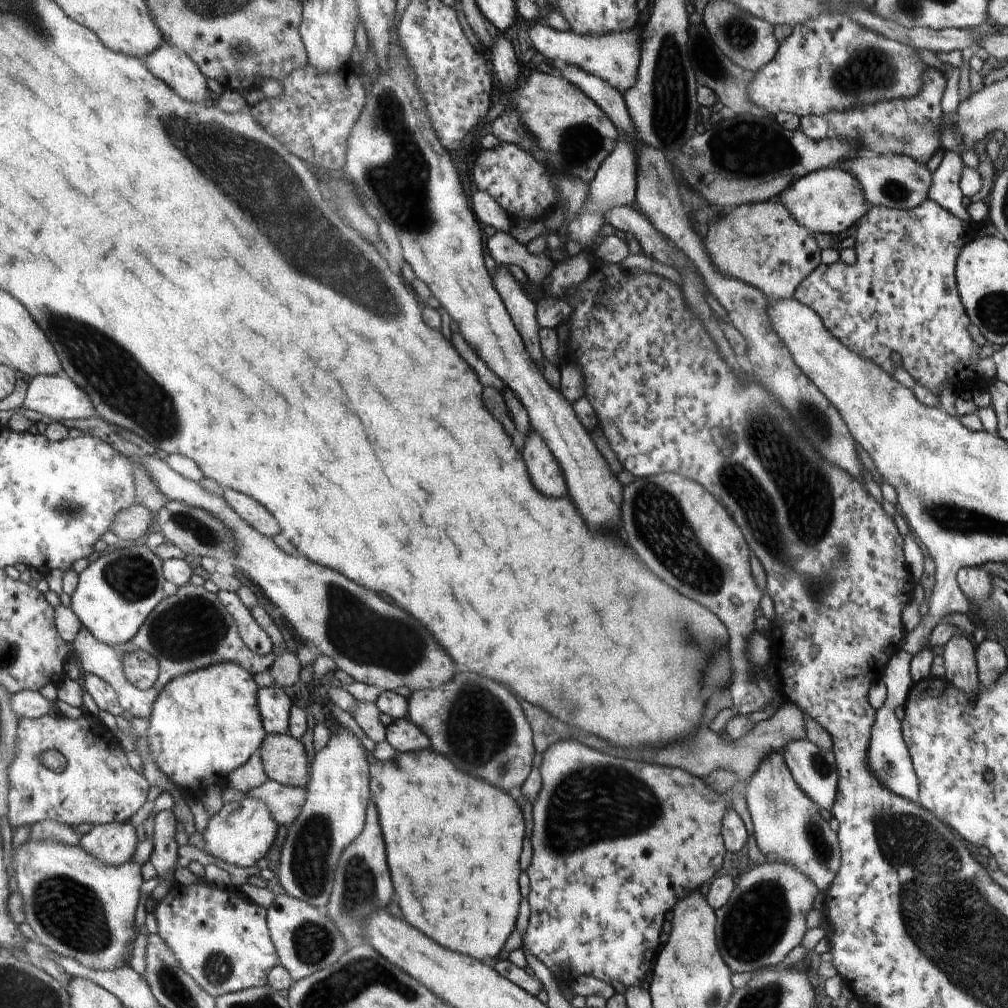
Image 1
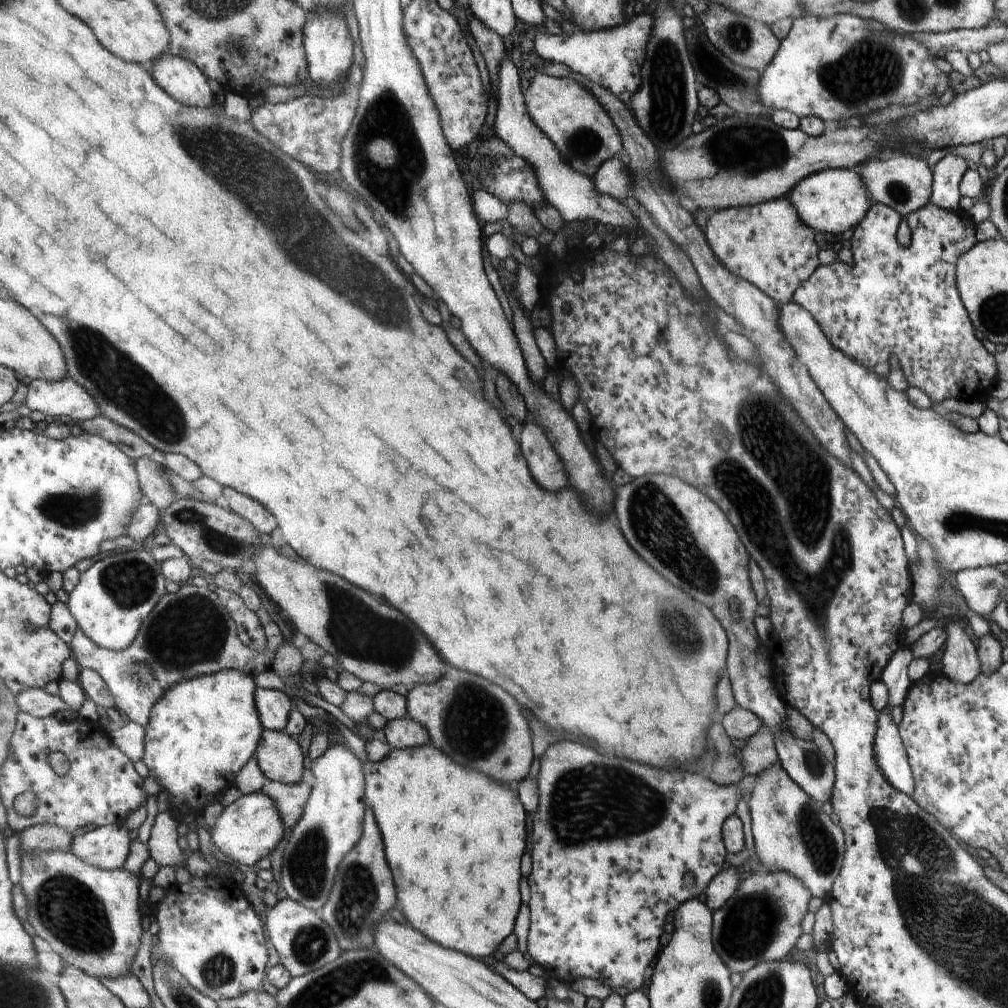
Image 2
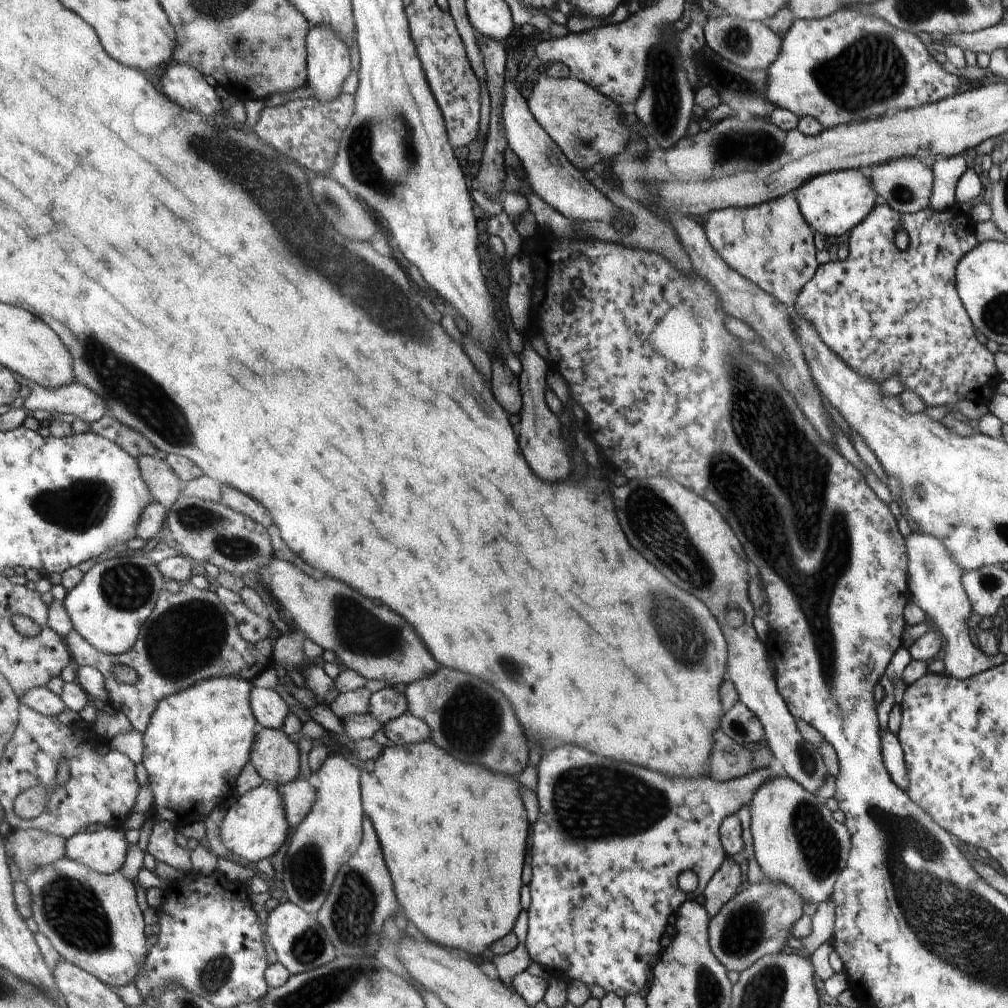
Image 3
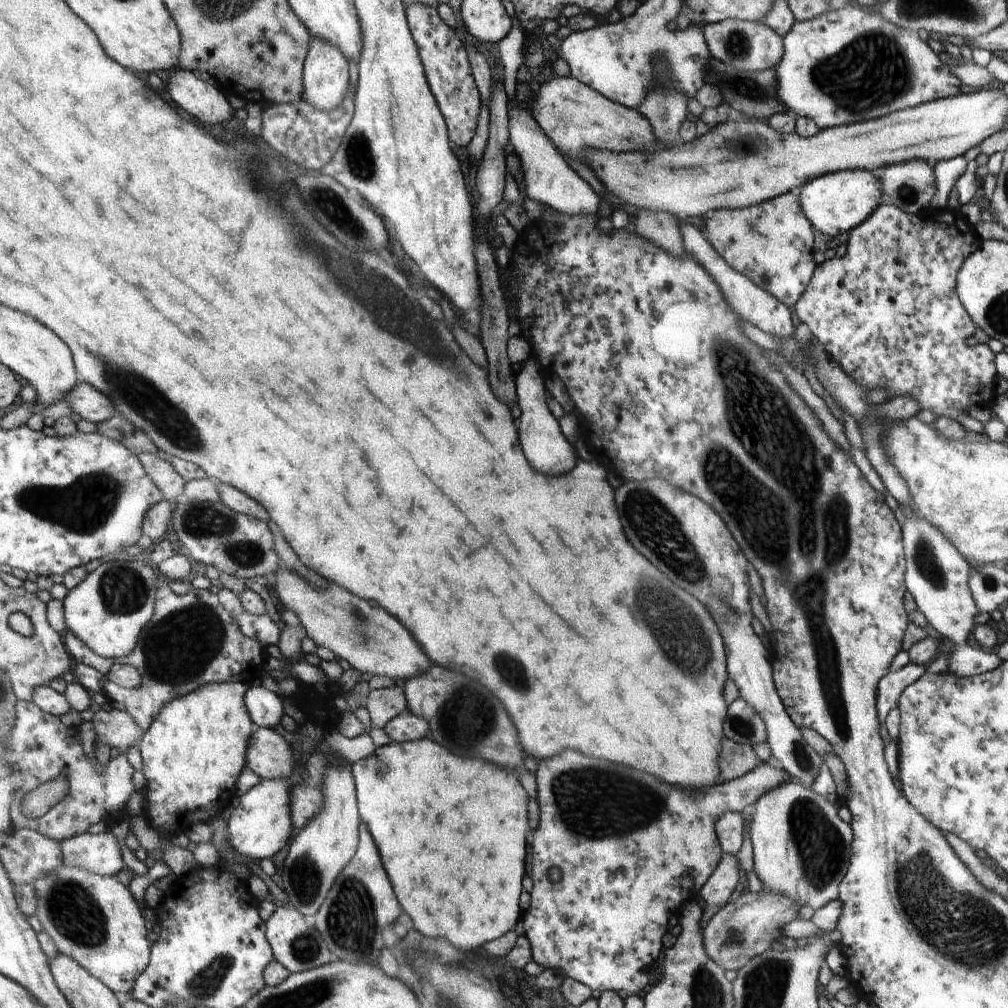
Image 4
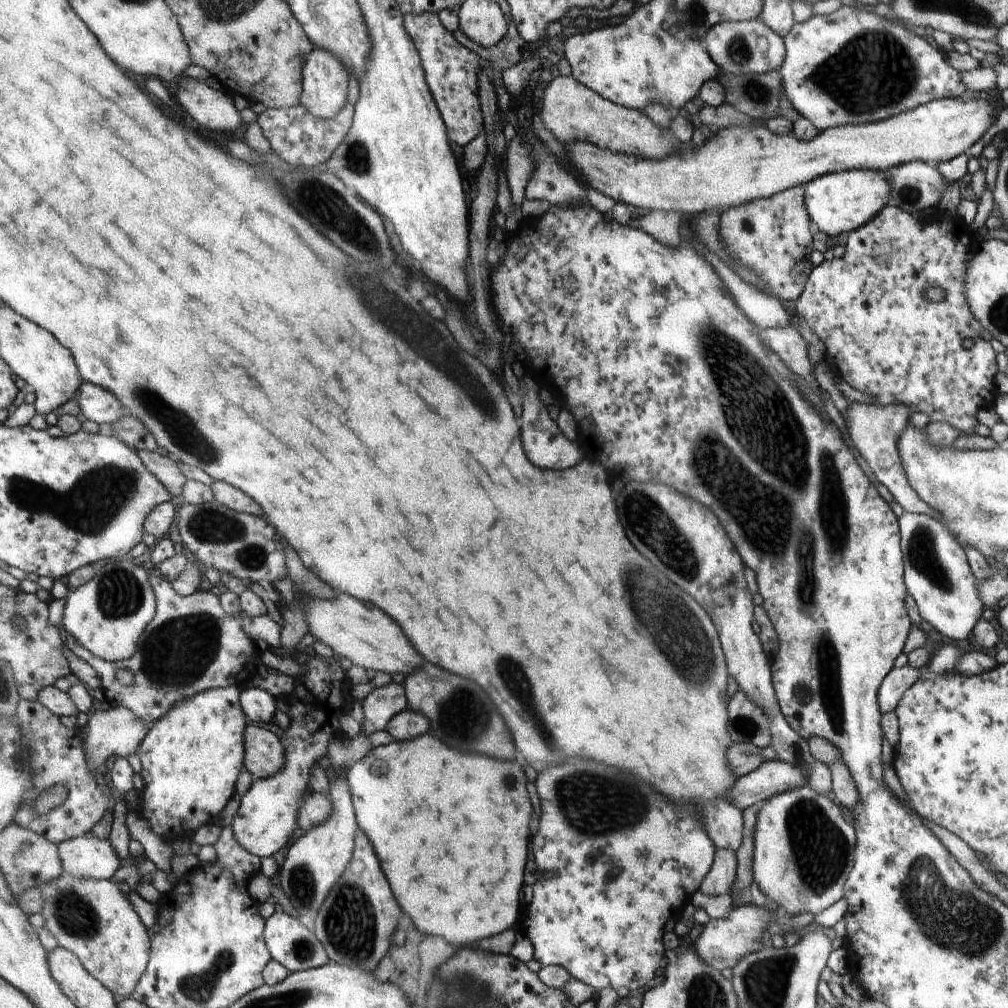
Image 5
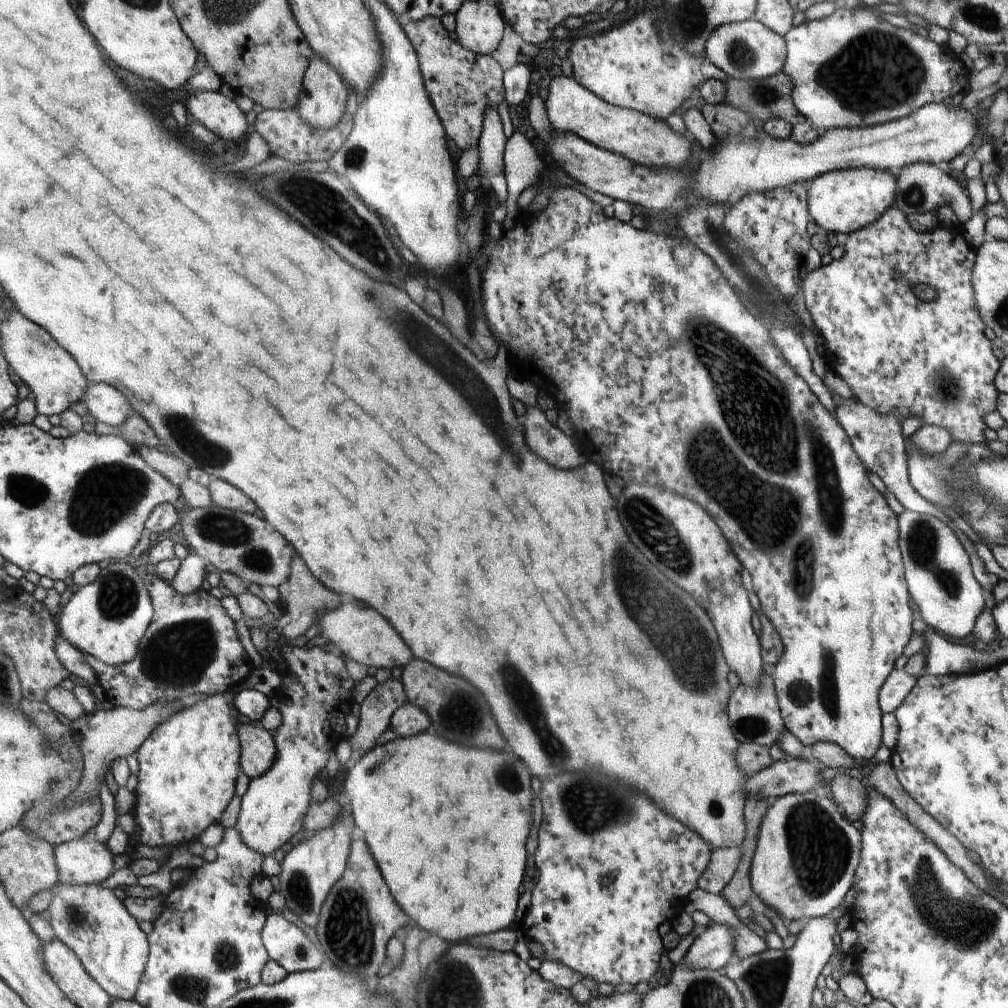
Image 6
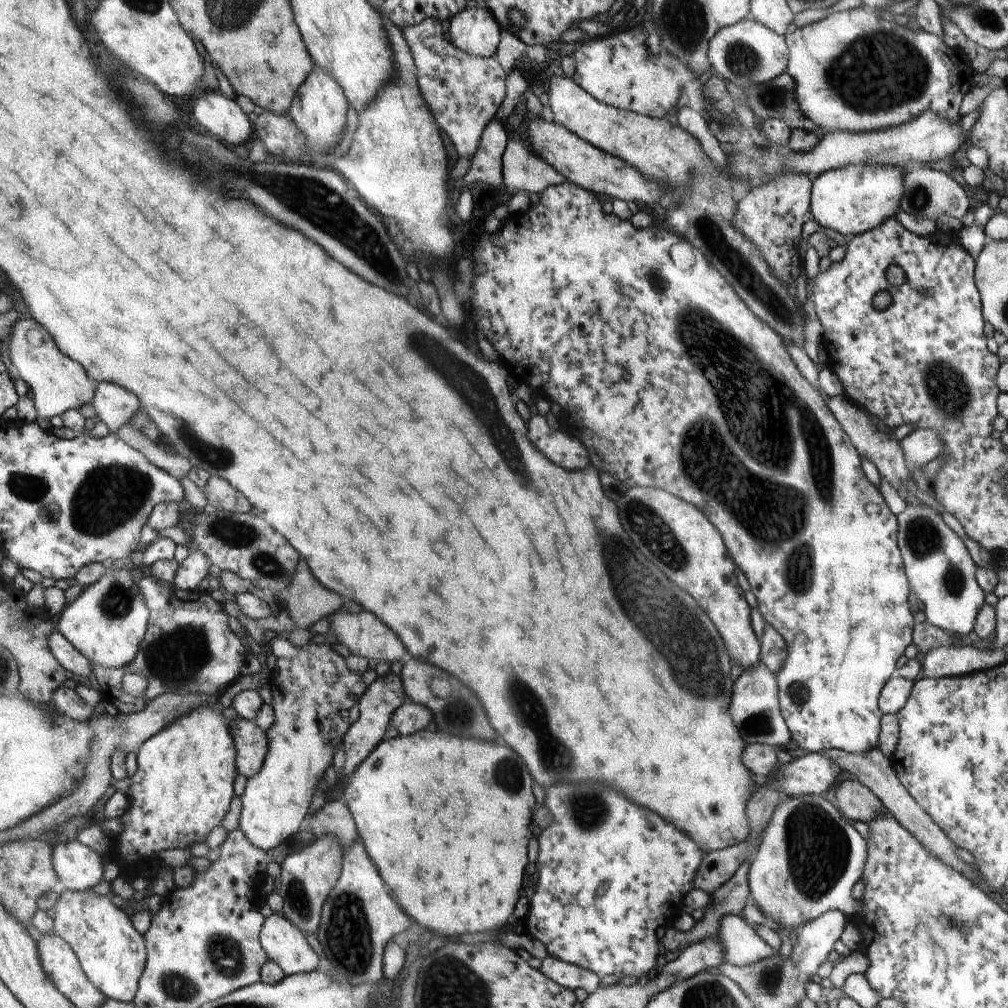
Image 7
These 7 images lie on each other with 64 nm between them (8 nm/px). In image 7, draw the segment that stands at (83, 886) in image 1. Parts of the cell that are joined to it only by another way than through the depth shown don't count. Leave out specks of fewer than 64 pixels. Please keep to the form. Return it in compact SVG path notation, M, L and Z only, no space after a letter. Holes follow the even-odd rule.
M61 888L62 898L53 908L54 932L65 938L77 951L82 966L108 999L135 1002L146 972L149 954L145 934L142 934L132 916L124 912L121 901L112 895L100 896L94 890L74 892Z

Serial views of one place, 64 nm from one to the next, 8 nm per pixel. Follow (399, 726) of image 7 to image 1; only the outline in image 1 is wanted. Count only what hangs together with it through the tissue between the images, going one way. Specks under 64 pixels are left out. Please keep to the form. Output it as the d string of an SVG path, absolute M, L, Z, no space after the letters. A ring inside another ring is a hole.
M408 717L394 719L385 726L388 744L397 752L416 752L431 748L432 740L420 727L416 726Z

